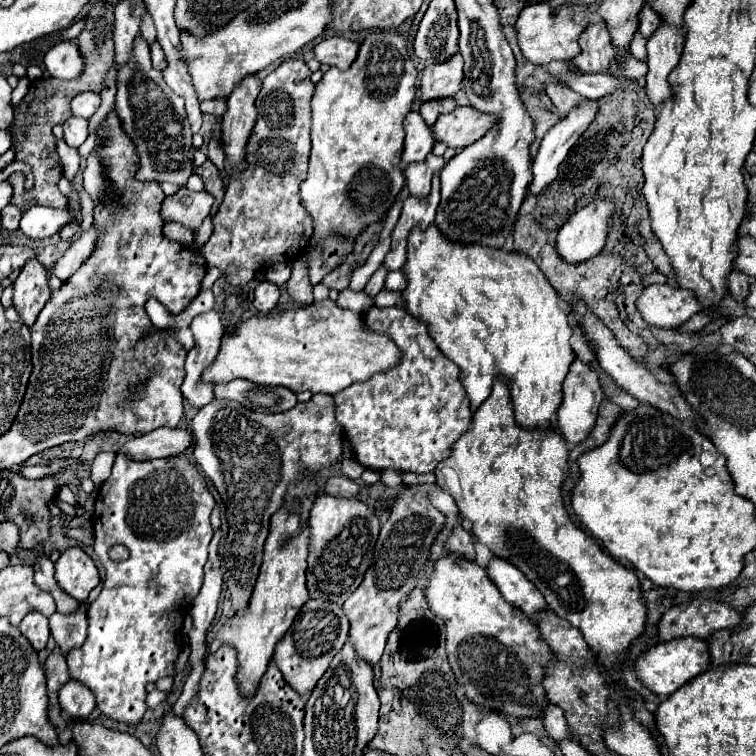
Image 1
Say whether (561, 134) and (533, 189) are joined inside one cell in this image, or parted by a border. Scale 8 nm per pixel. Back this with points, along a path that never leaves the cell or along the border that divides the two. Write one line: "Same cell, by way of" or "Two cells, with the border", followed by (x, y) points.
Same cell, by way of (543, 161), (534, 189)

